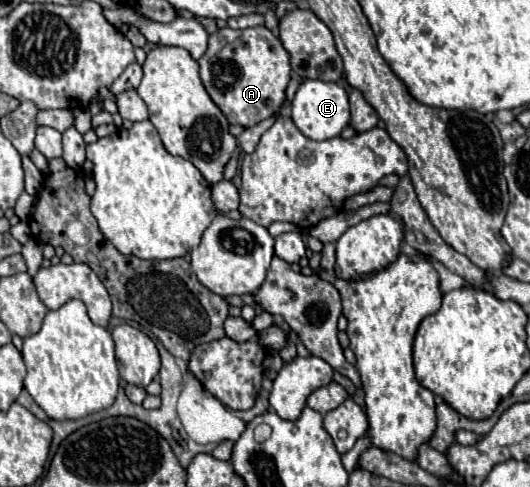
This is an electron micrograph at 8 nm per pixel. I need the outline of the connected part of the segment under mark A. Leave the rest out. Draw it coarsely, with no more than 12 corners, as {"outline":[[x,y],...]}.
{"outline":[[264,25],[210,35],[200,77],[230,125],[280,111],[290,61]]}

